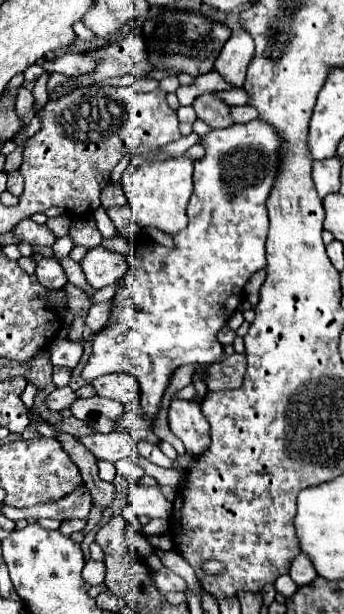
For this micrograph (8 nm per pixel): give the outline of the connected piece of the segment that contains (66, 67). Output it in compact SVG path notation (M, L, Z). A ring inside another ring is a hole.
M67 52L63 56L55 58L53 62L37 60L37 64L45 66L47 72L59 72L59 74L67 74L67 76L81 76L81 74L93 72L95 66L99 64L99 60L93 54L73 54L73 52Z

